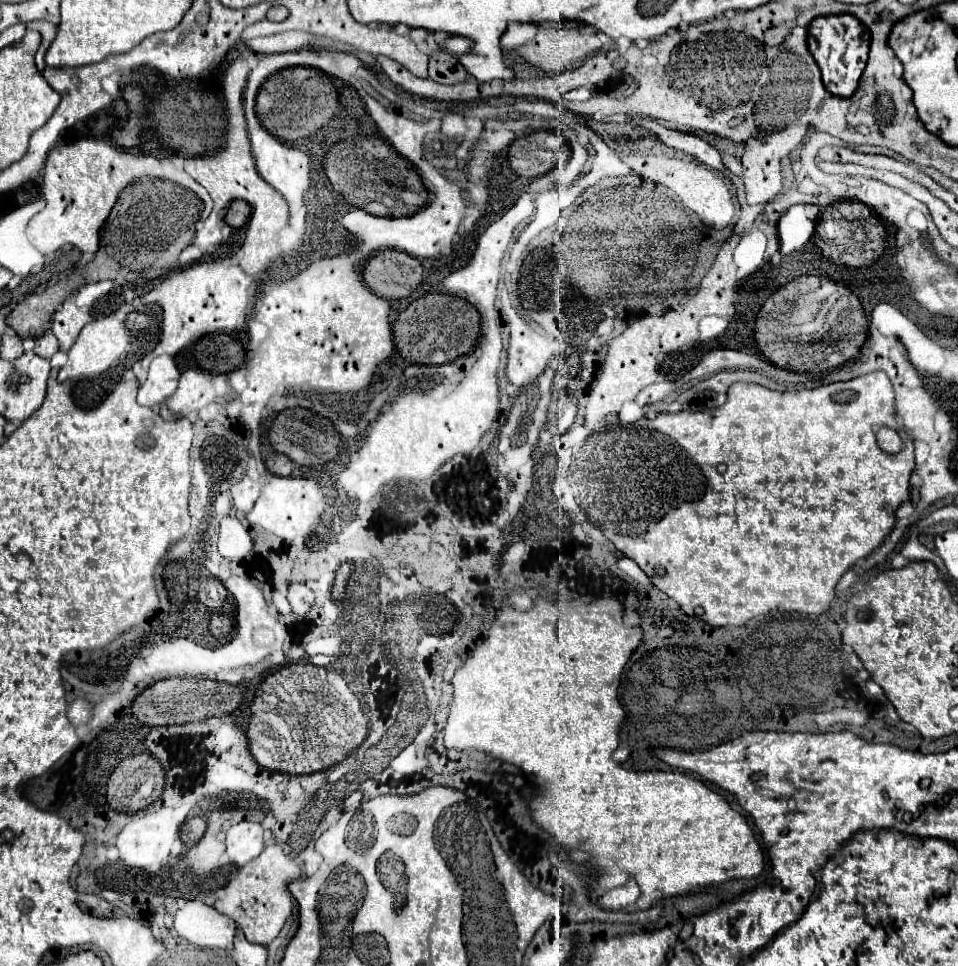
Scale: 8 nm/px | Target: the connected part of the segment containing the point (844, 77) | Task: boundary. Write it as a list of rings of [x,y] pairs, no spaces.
[[[852,15],[818,17],[810,23],[808,29],[808,49],[822,71],[822,83],[826,91],[840,99],[848,99],[848,95],[854,95],[868,61],[870,31]]]

